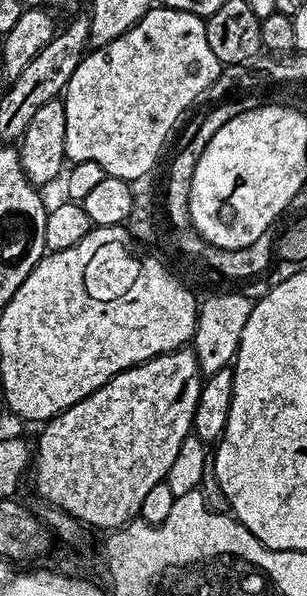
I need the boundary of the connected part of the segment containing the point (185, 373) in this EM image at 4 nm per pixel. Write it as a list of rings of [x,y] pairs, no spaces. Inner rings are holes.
[[[188,347],[175,349],[169,353],[152,357],[149,361],[143,361],[142,364],[136,365],[133,369],[123,369],[119,375],[111,377],[102,387],[98,387],[98,391],[86,395],[86,399],[82,399],[78,403],[71,405],[70,408],[64,409],[58,416],[51,417],[41,428],[44,430],[41,431],[36,445],[34,441],[34,460],[30,465],[30,481],[32,477],[33,483],[36,484],[35,496],[41,501],[50,502],[56,509],[61,509],[74,519],[78,519],[85,527],[92,528],[93,525],[96,529],[104,529],[103,531],[123,529],[133,519],[139,518],[140,508],[142,502],[146,499],[147,493],[155,485],[166,480],[174,459],[178,459],[178,451],[182,447],[182,443],[192,433],[192,420],[194,419],[194,411],[198,407],[201,384],[202,374],[198,367],[195,352]]]

